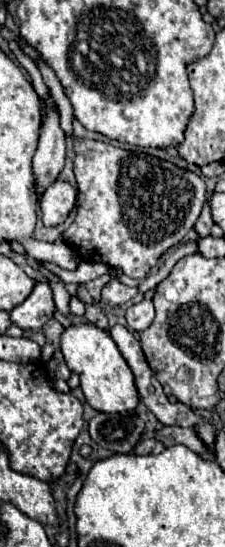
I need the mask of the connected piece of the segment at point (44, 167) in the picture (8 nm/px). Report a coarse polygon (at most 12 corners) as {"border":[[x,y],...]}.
{"border":[[59,114],[47,118],[33,156],[33,188],[41,196],[65,166]]}

